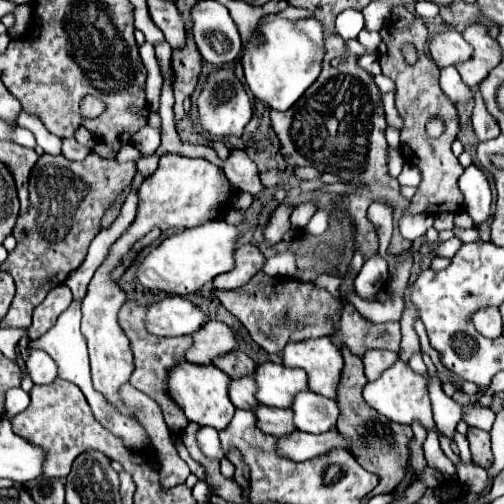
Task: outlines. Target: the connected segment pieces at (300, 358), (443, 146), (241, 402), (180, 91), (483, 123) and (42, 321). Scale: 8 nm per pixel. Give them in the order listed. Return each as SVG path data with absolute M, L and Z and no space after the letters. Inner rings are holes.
M331 337L289 343L283 351L283 365L305 369L309 375L309 389L329 399L337 397L343 355L337 345L333 345Z
M417 17L409 27L399 29L393 23L387 23L381 31L381 45L379 45L379 63L383 69L383 75L389 75L395 85L395 105L399 115L405 121L405 127L401 129L401 151L403 159L415 167L419 167L423 181L417 187L415 197L411 199L409 213L459 213L463 207L463 195L457 187L457 179L463 173L463 167L459 165L457 157L451 153L451 143L455 141L459 132L459 115L455 105L445 97L445 93L439 87L439 69L433 63L433 59L425 53L425 45L429 39L427 25L423 23L421 17ZM413 41L419 53L417 65L407 65L401 55L401 43ZM431 115L439 115L445 123L445 131L438 138L427 137L425 133L425 123Z
M241 377L231 381L229 397L237 409L249 409L249 411L257 409L257 405L261 403L257 401L255 393L257 393L257 383L253 381L253 377Z
M193 43L187 49L183 49L183 53L185 53L185 57L175 57L175 51L173 51L173 57L171 57L173 71L177 75L175 107L173 107L175 109L175 119L181 119L185 115L183 101L185 101L185 97L189 97L195 91L199 75L201 75L201 67L203 67L201 55L197 53L197 47Z
M475 93L475 107L471 113L471 125L475 129L475 135L479 141L487 141L499 135L499 125L497 121L489 115L489 111L485 109L485 103L481 99L481 93Z
M65 284L53 287L45 301L35 307L33 311L33 323L27 329L28 337L41 337L43 333L47 333L49 329L56 323L59 315L69 307L73 301L73 295L69 287Z

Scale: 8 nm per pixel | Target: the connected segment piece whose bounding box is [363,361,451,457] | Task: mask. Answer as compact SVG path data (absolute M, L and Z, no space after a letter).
M397 361L393 367L389 367L387 371L383 371L383 375L373 381L373 383L367 383L365 389L363 389L363 397L365 401L377 411L381 413L383 417L395 421L395 423L401 423L401 425L411 425L413 421L421 423L427 431L435 431L437 437L439 437L439 443L441 443L441 449L445 451L445 455L449 457L451 455L451 439L445 437L441 431L437 431L435 427L435 421L433 421L433 411L431 411L431 401L429 401L429 395L427 395L427 381L423 375L417 375L411 371L411 367L407 367L405 363Z

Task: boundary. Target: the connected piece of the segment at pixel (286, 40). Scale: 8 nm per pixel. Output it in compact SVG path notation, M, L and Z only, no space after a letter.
M275 17L271 21L261 21L259 31L265 37L265 45L257 47L255 43L251 43L241 59L249 89L271 109L287 111L321 73L321 59L325 53L321 23L315 19L289 21Z

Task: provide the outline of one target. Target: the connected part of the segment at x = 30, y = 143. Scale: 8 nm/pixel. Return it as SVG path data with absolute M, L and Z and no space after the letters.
M17 127L13 133L11 133L11 139L19 145L25 145L25 147L35 147L35 137L31 131L25 131L21 127Z

